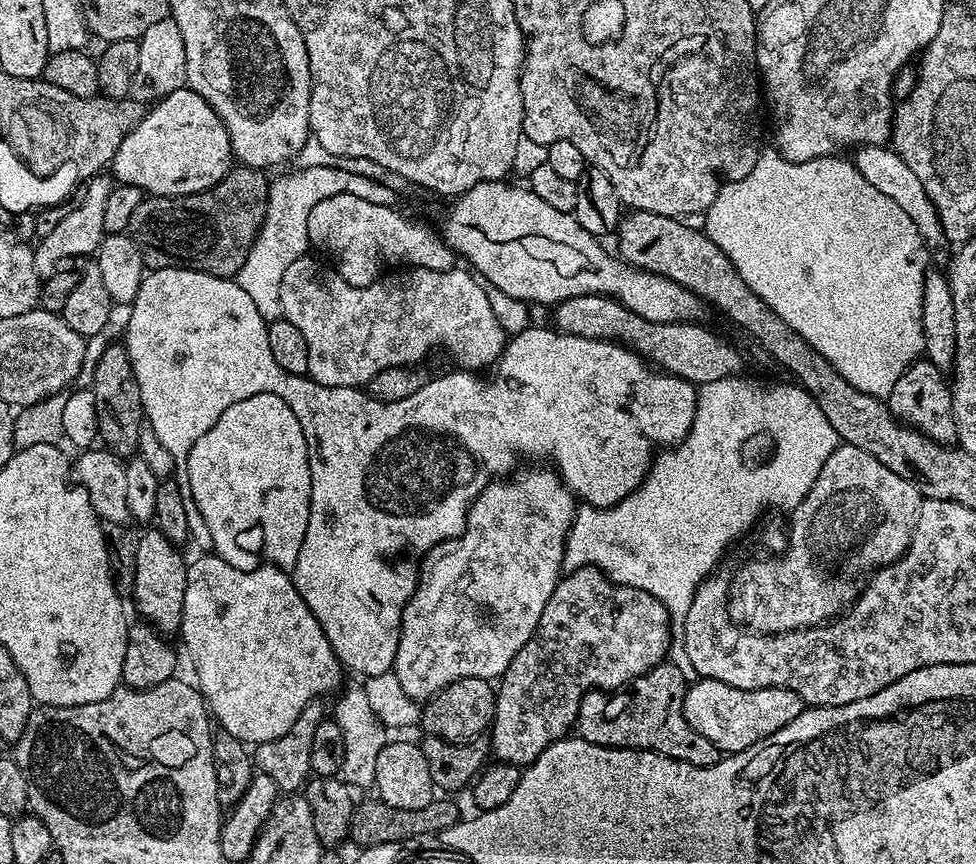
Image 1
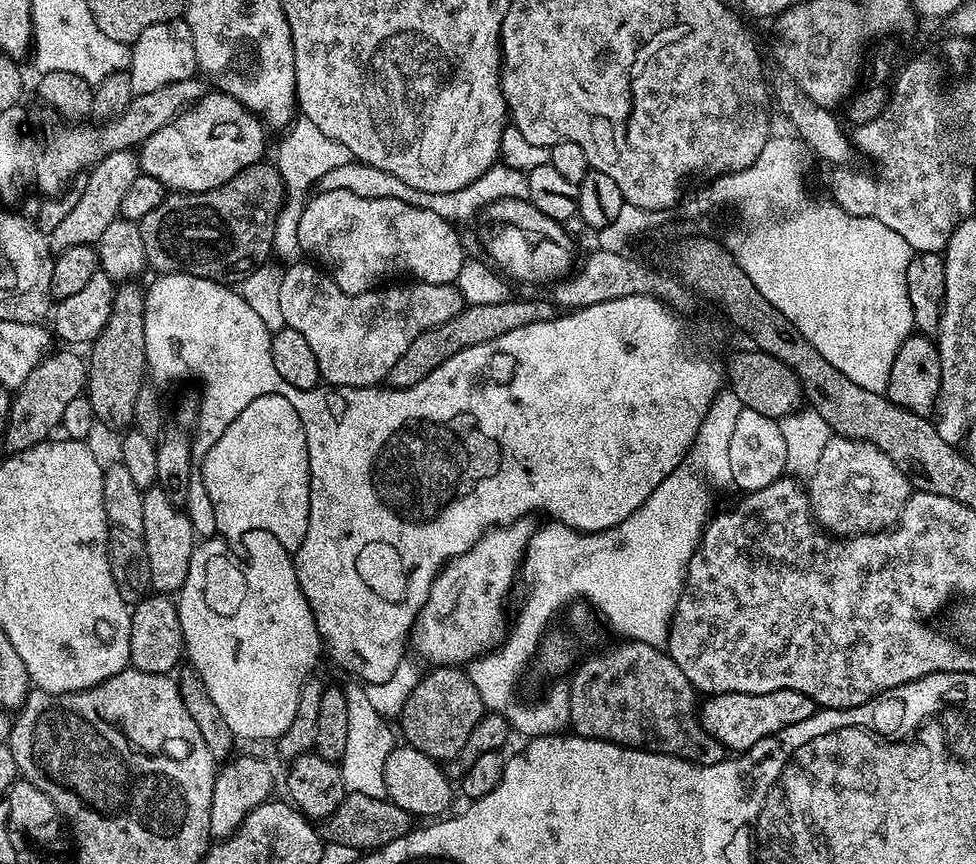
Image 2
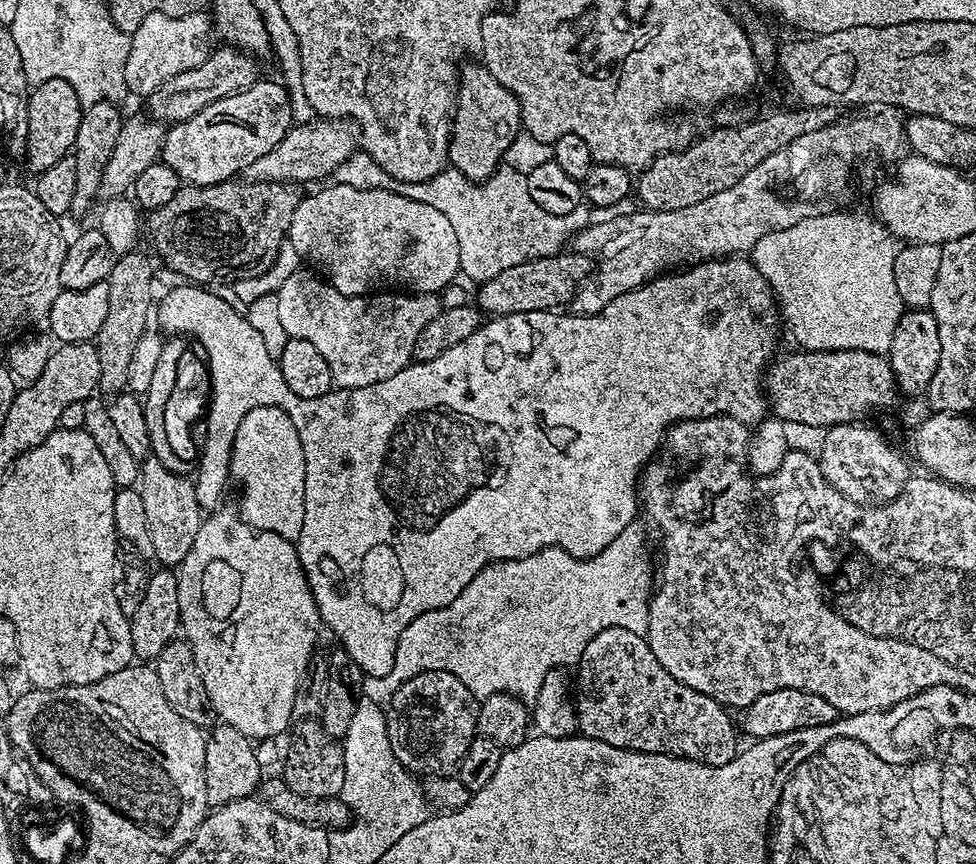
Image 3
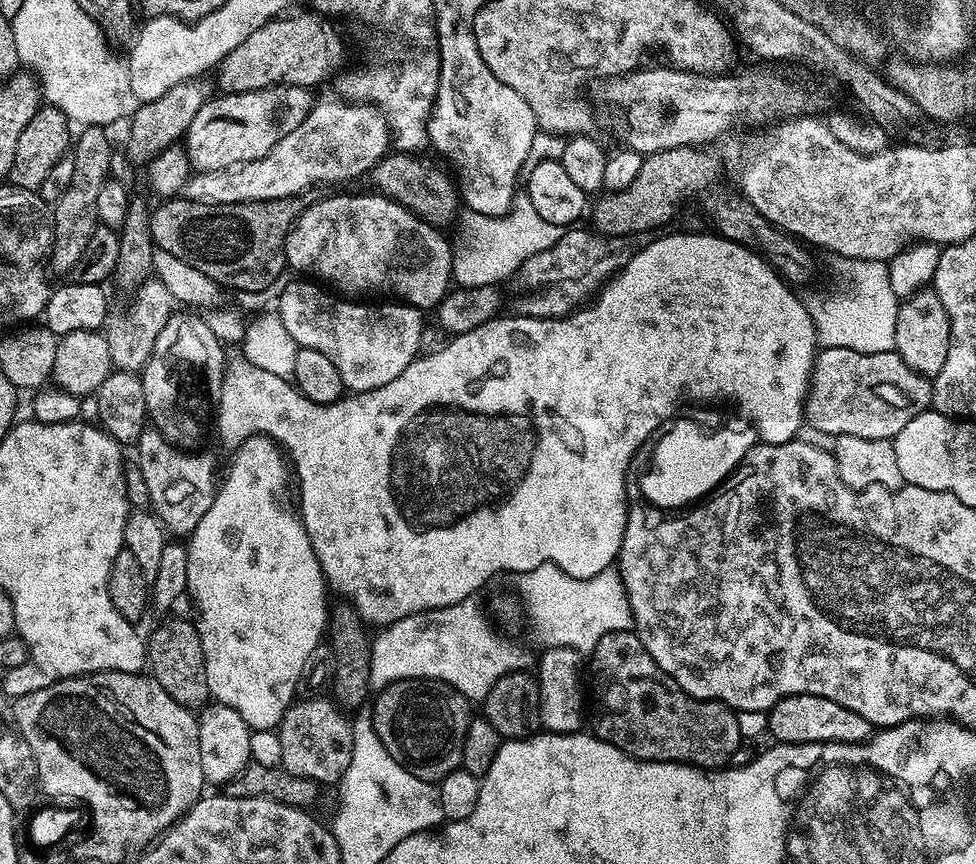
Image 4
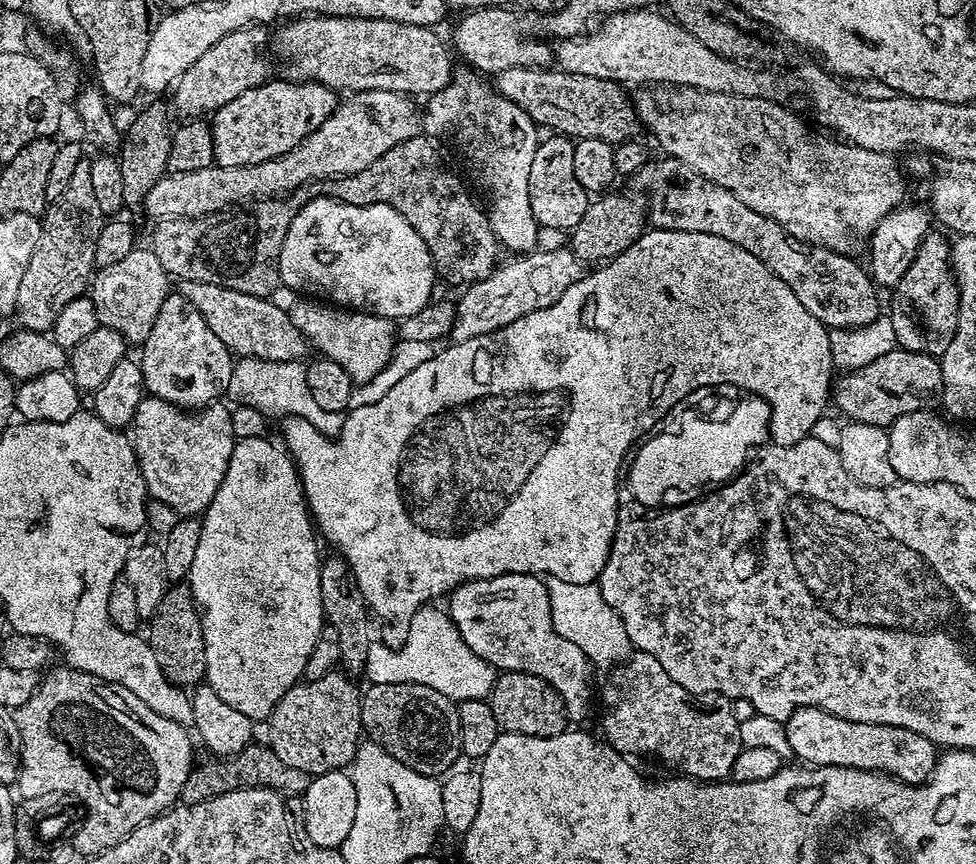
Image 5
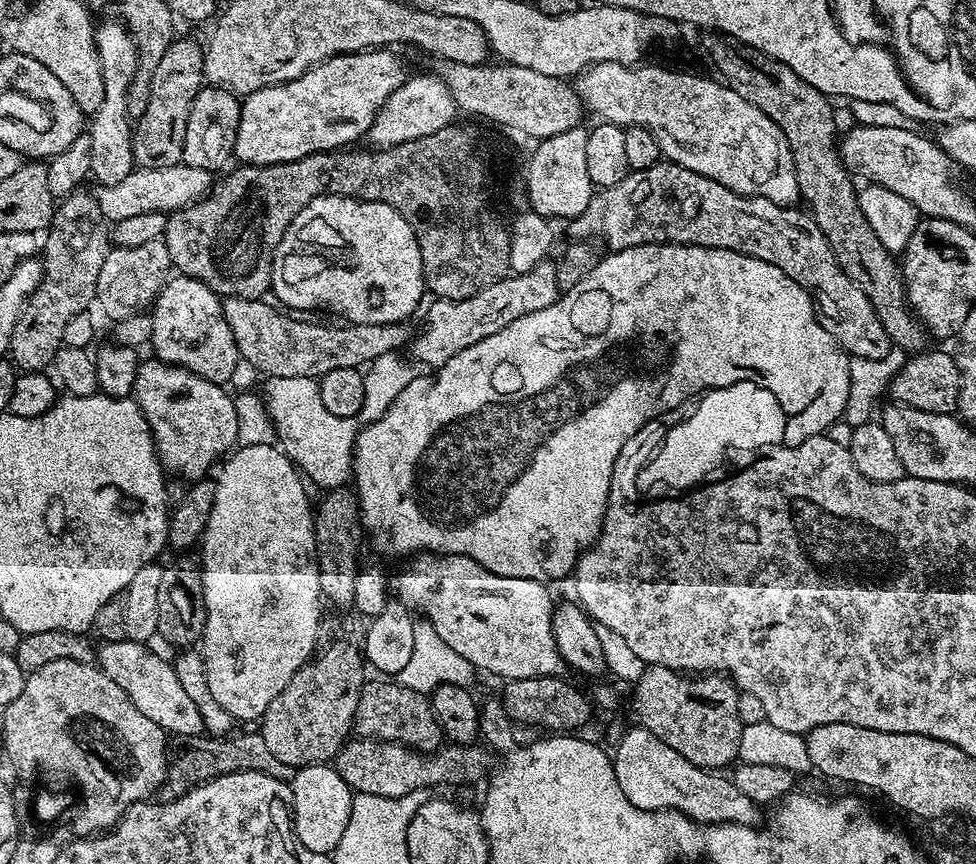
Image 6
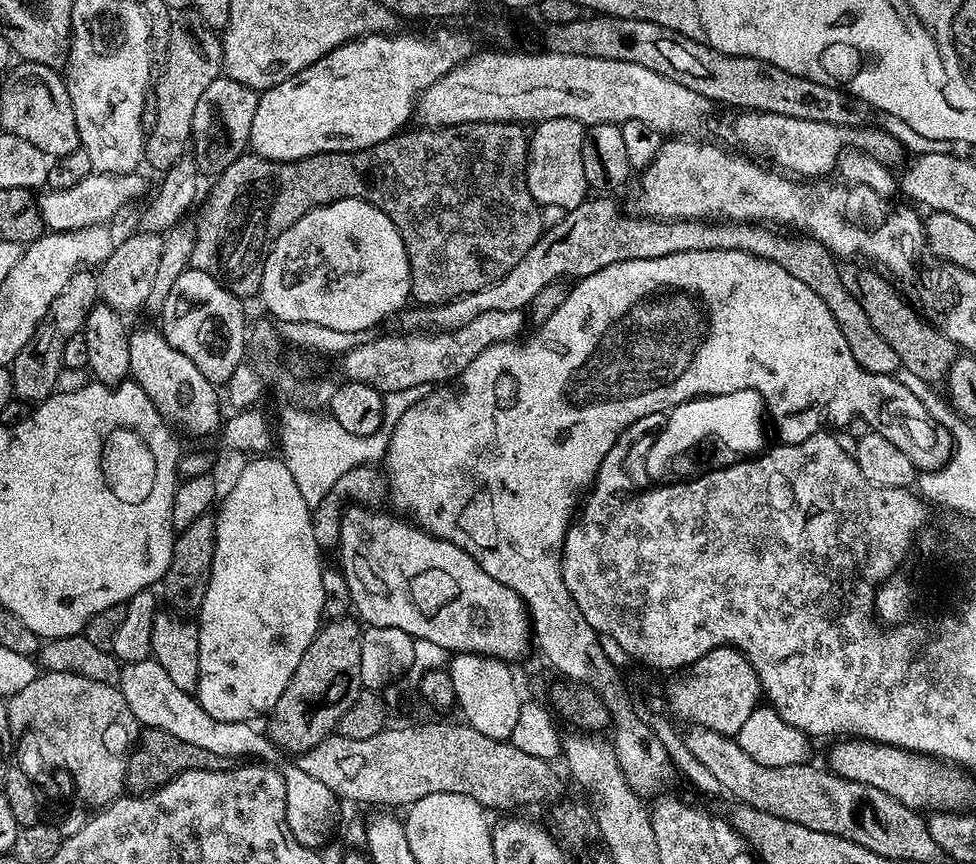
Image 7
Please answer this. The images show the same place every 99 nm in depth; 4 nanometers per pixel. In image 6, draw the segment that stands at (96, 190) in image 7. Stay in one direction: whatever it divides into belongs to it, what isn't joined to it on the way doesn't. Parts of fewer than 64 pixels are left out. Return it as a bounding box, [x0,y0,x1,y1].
[95,162,213,222]

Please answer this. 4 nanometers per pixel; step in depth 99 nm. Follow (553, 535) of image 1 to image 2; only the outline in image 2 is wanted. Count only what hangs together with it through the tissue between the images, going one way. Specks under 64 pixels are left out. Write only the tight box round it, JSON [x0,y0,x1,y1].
[410,522,533,665]

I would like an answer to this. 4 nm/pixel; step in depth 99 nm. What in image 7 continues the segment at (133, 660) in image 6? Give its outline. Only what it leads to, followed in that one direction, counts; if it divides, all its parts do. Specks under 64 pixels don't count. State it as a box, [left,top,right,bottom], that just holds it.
[118,658,278,762]

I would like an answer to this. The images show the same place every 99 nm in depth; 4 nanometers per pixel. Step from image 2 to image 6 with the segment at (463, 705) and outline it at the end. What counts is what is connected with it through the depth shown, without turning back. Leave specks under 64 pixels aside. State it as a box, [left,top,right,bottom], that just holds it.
[352,678,445,752]

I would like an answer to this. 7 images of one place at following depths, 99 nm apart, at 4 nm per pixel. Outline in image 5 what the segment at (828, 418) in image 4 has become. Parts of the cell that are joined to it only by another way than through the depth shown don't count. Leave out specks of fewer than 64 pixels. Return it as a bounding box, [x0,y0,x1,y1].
[834,346,944,429]

